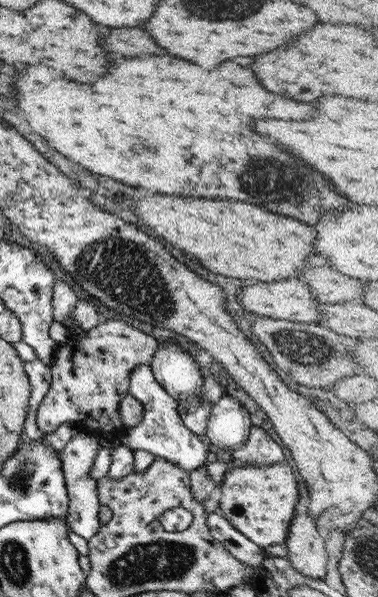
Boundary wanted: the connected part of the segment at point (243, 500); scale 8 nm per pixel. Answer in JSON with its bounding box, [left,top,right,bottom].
[217,462,297,548]

